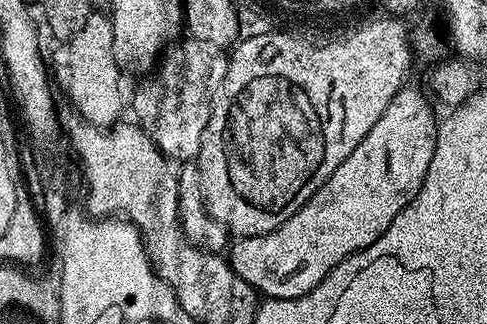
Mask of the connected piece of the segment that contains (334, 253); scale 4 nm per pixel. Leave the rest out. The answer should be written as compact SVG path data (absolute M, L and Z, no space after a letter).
M412 86L400 88L394 101L386 105L386 113L378 117L374 129L362 137L358 149L354 149L354 153L350 153L350 157L346 157L342 165L330 173L326 182L308 198L302 209L298 209L298 213L294 213L294 217L287 219L277 231L246 235L237 238L236 244L231 244L230 262L234 273L238 273L242 281L249 283L261 296L270 299L302 297L317 287L339 263L346 261L346 257L374 245L374 241L378 241L378 237L390 229L390 221L394 221L394 217L398 217L398 213L402 213L402 209L406 209L408 202L416 196L418 189L422 189L422 181L426 181L426 169L430 169L436 148L438 118L432 112L433 100Z

